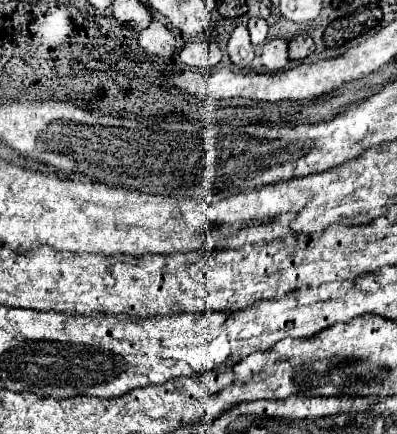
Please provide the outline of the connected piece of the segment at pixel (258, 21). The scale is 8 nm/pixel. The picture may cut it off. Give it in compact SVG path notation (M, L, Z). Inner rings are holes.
M250 18L250 22L248 22L248 30L250 30L252 44L254 44L254 46L260 46L260 44L266 40L268 24L266 24L266 20L262 20L262 18Z

